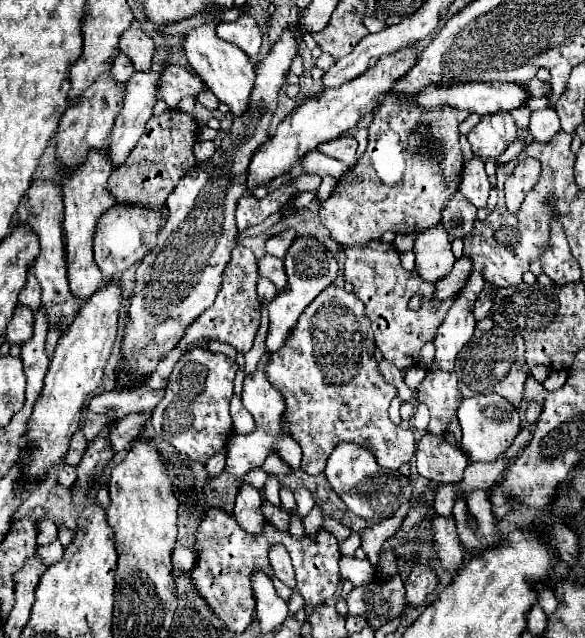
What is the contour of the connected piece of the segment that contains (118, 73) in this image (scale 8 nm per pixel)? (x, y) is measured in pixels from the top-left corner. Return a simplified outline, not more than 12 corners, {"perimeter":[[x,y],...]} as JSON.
{"perimeter":[[120,53],[110,69],[116,83],[124,85],[134,73],[132,61]]}

